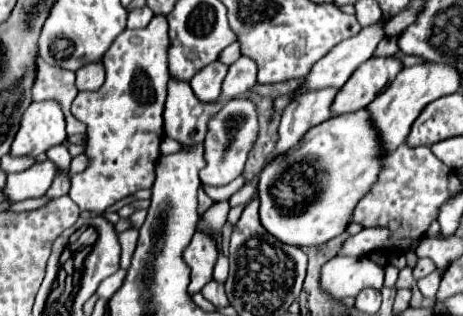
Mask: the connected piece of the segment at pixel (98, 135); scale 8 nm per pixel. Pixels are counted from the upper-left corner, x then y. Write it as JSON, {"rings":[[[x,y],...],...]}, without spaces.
{"rings":[[[154,17],[144,29],[126,29],[116,37],[108,53],[104,55],[104,67],[108,71],[104,85],[98,91],[80,91],[72,103],[72,115],[78,121],[86,123],[86,155],[88,165],[82,173],[70,177],[68,195],[82,211],[104,213],[116,201],[152,187],[152,173],[158,161],[160,143],[164,139],[164,99],[166,99],[166,83],[168,83],[168,23],[166,19]]]}

